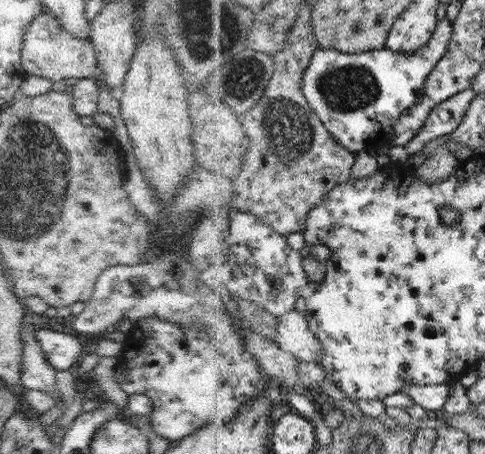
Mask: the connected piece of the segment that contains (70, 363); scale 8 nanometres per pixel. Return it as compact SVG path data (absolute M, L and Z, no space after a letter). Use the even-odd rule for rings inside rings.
M34 330L39 345L50 362L58 370L73 370L82 360L82 344L70 333L54 330Z

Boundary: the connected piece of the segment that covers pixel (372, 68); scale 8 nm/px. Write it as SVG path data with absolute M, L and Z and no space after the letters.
M442 20L434 38L419 52L396 52L395 49L384 48L346 53L340 49L320 48L305 74L303 82L305 95L340 144L356 154L367 149L376 151L381 144L390 141L396 135L395 128L399 120L420 104L426 96L430 75L447 55L454 31L455 21Z

